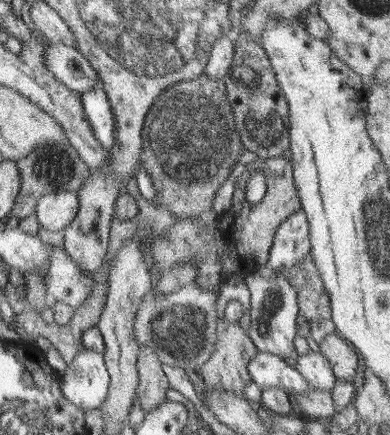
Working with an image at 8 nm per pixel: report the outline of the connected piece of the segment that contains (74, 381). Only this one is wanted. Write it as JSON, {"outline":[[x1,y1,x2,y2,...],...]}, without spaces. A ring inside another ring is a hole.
{"outline":[[83,349,63,373,63,396,83,411,99,410,110,387,104,355]]}

